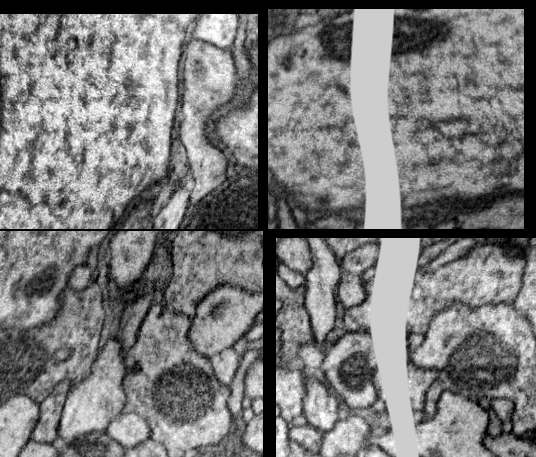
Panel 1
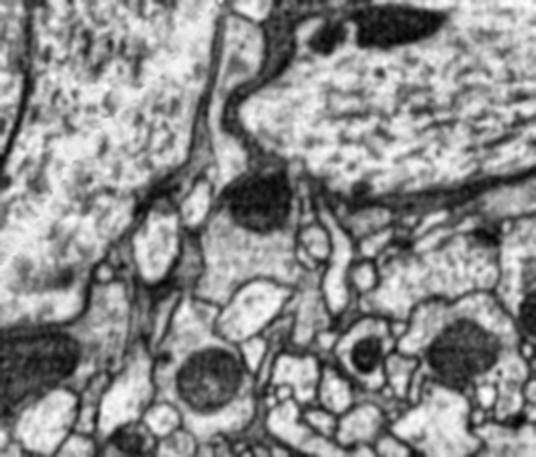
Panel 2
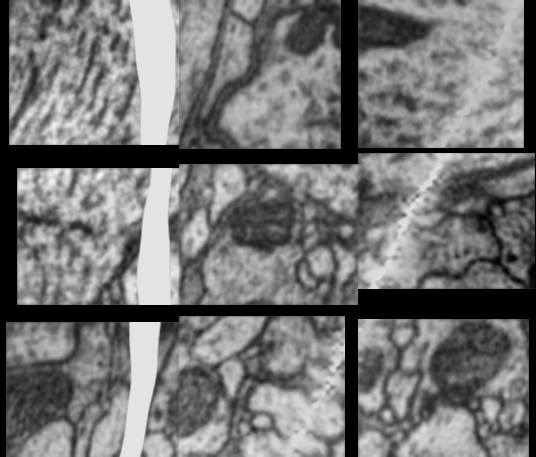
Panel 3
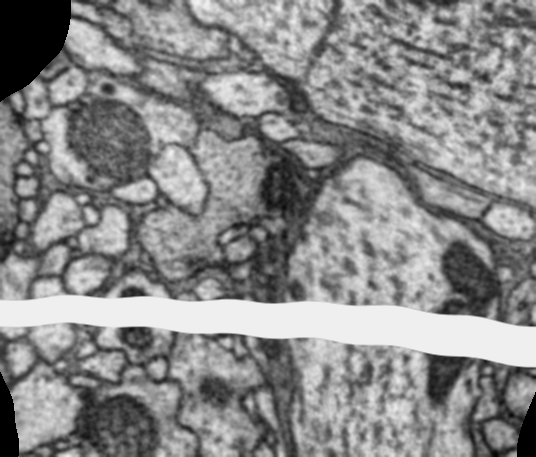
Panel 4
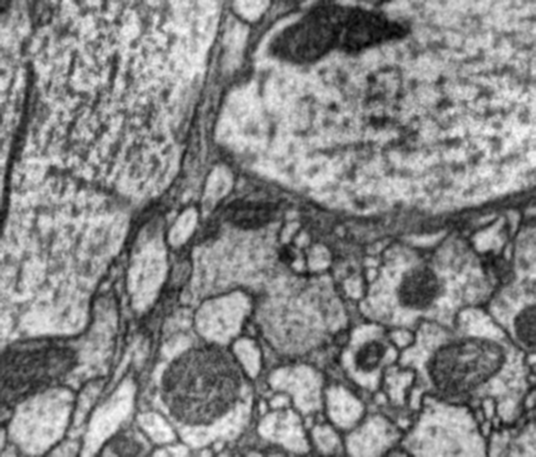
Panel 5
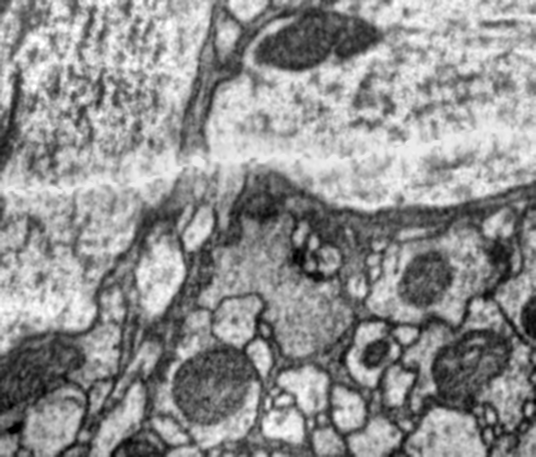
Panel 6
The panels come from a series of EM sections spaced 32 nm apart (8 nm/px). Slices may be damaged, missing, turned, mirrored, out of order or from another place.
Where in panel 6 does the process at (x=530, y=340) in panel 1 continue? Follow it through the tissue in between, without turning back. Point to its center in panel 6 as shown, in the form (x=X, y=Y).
(x=484, y=362)

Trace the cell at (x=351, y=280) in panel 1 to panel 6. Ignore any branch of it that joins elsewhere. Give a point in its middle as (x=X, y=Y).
(x=356, y=286)

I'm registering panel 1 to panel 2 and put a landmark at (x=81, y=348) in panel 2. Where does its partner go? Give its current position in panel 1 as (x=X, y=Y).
(x=50, y=355)

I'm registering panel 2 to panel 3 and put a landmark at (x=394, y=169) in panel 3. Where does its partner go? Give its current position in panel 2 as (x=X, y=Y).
(x=398, y=169)

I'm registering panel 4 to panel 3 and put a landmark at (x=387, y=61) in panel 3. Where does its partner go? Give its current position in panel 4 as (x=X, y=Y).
(x=415, y=382)

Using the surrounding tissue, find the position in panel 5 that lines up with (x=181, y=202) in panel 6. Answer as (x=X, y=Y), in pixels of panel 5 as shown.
(x=168, y=207)

